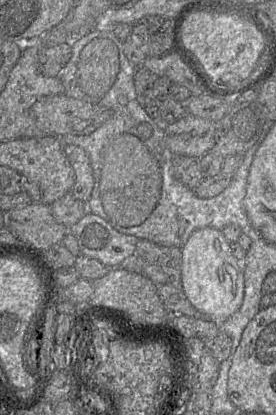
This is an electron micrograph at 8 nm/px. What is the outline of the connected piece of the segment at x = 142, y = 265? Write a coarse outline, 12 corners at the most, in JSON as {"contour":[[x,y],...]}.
{"contour":[[139,239],[120,266],[150,279],[169,313],[198,317],[182,251]]}

